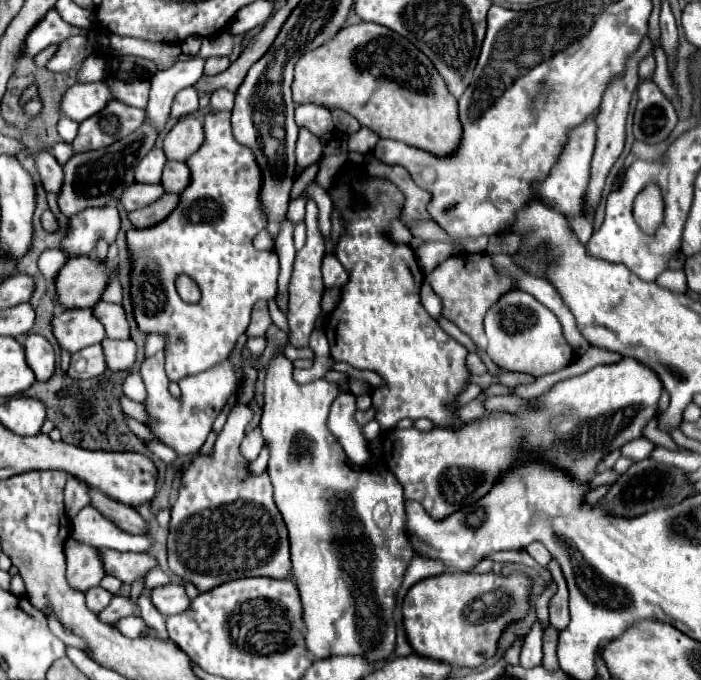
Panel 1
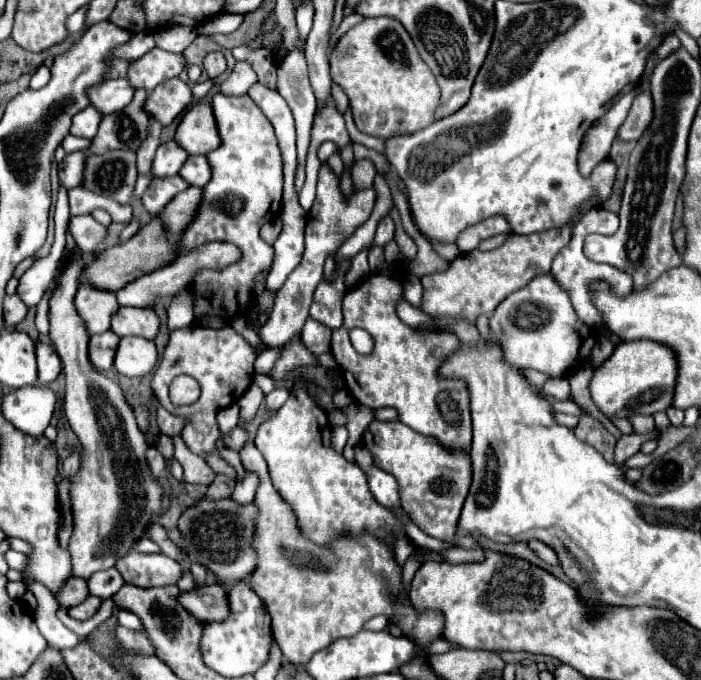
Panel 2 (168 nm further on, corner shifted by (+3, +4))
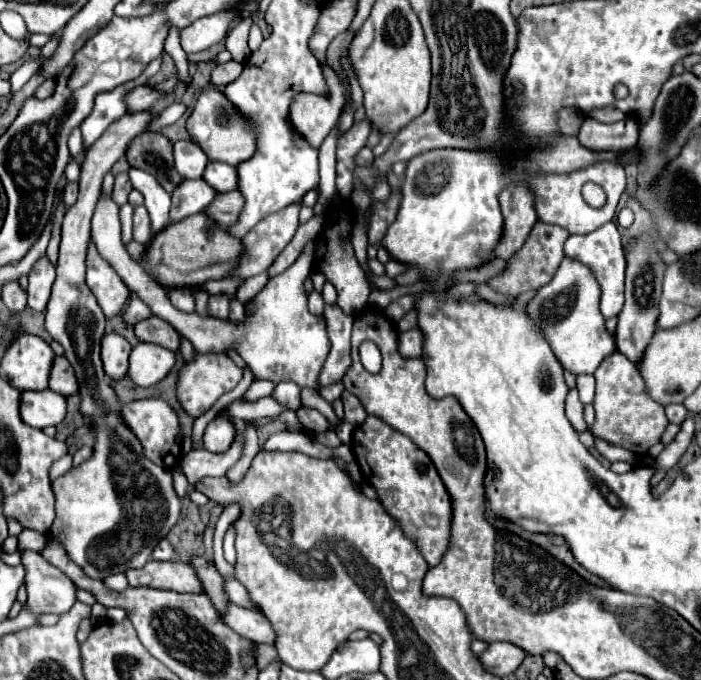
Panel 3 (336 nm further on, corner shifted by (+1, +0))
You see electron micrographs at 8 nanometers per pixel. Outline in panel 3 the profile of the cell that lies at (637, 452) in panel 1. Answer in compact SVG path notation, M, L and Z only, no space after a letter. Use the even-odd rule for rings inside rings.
M591 374L577 376L577 390L579 390L579 400L583 404L593 402L593 396L595 396L595 378Z

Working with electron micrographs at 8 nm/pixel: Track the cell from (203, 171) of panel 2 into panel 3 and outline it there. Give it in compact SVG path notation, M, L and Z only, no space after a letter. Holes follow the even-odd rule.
M209 162L203 172L203 180L209 186L215 186L217 192L229 192L237 188L237 170L225 162Z

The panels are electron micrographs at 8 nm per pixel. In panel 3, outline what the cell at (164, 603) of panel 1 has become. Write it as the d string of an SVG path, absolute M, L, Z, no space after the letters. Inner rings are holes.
M227 602L227 608L221 612L221 618L223 624L227 624L231 630L235 630L247 640L253 640L257 644L275 644L275 632L269 620L257 610L247 610L243 606Z

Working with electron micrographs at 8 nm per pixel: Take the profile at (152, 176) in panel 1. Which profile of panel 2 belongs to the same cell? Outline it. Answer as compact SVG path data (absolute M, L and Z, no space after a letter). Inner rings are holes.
M173 140L173 142L167 142L167 144L161 144L159 148L157 148L157 156L155 156L155 160L153 160L153 174L151 176L145 176L145 174L141 174L139 178L137 178L137 184L141 184L141 186L135 186L135 198L137 200L141 200L141 196L145 194L145 188L147 188L147 184L145 182L139 182L139 180L151 180L151 178L163 178L163 176L175 176L179 170L181 170L181 166L185 164L185 160L187 160L187 152Z

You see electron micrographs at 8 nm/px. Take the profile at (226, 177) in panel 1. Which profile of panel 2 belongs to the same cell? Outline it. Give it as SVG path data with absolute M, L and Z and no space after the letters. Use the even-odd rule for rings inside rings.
M217 92L213 96L213 112L215 120L219 126L221 134L221 148L213 150L213 154L207 154L211 166L213 166L213 178L211 182L203 188L203 202L199 206L197 218L187 226L179 240L179 250L193 250L195 246L207 244L207 242L233 242L241 248L243 258L227 266L225 270L203 270L201 274L195 276L190 284L189 292L193 294L193 305L195 319L204 319L206 317L217 317L224 321L230 321L237 314L244 314L251 304L253 296L253 280L259 272L269 270L273 264L273 248L259 238L259 228L271 220L273 216L279 214L281 210L281 192L283 192L283 156L277 144L277 136L273 130L273 124L269 118L261 112L261 108L251 100L249 94L243 96L227 96Z

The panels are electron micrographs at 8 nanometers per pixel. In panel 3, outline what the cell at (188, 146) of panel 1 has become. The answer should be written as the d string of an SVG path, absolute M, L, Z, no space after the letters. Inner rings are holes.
M203 90L197 98L197 104L187 118L187 132L191 140L207 154L209 160L227 162L231 166L237 166L243 160L249 160L255 152L255 138L249 130L249 124L235 112L231 102L219 92L219 90Z

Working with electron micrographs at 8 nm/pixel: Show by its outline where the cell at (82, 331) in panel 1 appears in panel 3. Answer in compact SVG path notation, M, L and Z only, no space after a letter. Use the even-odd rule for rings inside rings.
M93 244L89 246L87 252L87 286L97 298L97 304L101 306L105 318L121 314L129 298L129 288L113 272L113 268L97 254Z

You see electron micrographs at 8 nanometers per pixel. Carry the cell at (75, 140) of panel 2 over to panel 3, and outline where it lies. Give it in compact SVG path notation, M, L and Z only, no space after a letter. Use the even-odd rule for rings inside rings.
M75 128L75 130L71 132L71 136L69 136L69 150L71 150L71 156L73 156L73 158L79 158L79 156L83 154L83 150L85 150L79 128Z

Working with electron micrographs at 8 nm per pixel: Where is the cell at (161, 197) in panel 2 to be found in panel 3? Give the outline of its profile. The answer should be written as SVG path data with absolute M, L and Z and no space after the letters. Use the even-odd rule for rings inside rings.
M203 180L181 182L173 192L173 198L177 198L177 202L171 208L171 220L177 222L177 220L183 220L191 214L203 212L211 204L215 194L217 192Z

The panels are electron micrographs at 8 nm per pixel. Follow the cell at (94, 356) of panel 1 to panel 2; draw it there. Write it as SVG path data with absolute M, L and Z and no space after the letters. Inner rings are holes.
M107 330L103 334L93 334L91 342L89 342L89 354L91 354L91 362L97 370L107 372L113 366L115 360L115 352L117 352L117 344L119 344L119 336L113 334L113 330Z

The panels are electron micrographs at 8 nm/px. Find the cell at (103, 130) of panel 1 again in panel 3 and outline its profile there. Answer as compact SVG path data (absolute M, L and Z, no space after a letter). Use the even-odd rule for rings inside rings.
M143 132L129 142L125 152L131 166L157 176L157 180L169 194L183 182L183 178L173 168L171 146L173 144L161 132Z

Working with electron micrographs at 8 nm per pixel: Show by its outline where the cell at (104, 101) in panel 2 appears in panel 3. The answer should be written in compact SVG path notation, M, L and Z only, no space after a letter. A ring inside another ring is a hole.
M137 86L135 90L129 90L123 96L123 100L127 102L127 112L139 112L139 110L153 108L159 96L161 96L161 92L155 92L149 86Z

